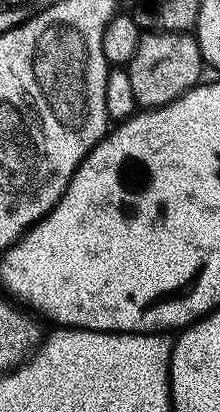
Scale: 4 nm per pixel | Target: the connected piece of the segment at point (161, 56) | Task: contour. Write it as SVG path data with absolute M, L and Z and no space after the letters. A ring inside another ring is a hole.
M143 32L142 38L138 40L136 51L132 55L129 65L125 66L124 73L130 80L130 93L134 101L142 109L159 109L184 95L189 89L194 88L203 80L202 69L204 62L198 41L189 32Z

